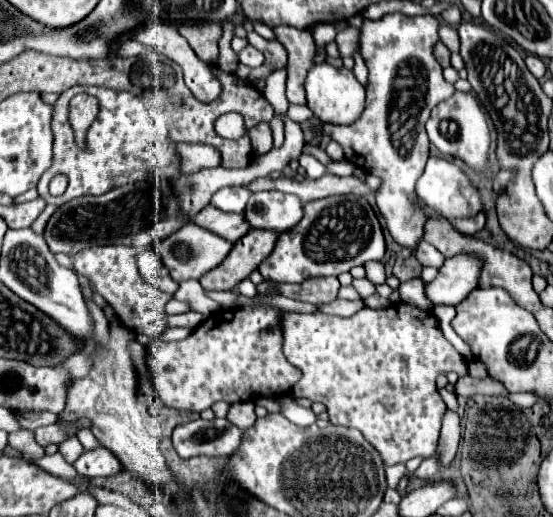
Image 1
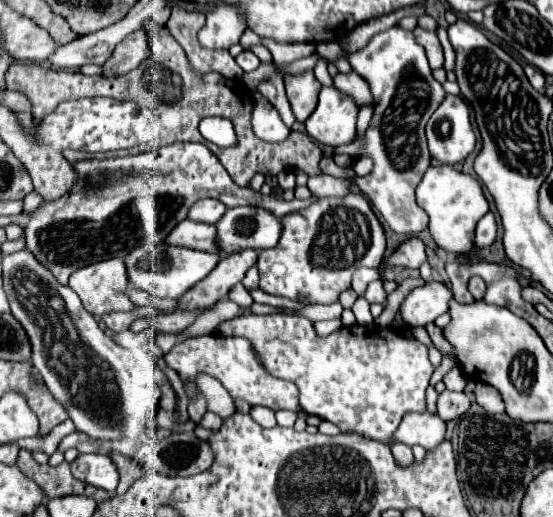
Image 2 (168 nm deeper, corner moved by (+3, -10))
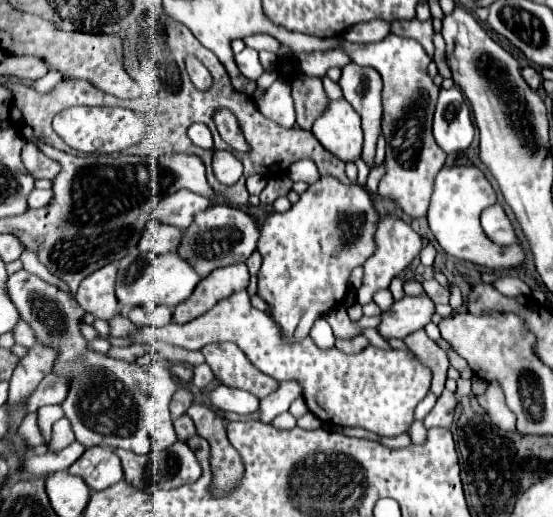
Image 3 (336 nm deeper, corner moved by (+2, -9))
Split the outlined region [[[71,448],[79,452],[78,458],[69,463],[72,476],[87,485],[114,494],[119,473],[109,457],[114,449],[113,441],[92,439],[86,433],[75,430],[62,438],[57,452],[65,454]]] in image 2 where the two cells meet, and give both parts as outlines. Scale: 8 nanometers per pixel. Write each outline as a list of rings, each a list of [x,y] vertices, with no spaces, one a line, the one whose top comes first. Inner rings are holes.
[[[75,430],[62,438],[58,444],[57,452],[65,454],[71,448],[78,450],[79,454],[109,455],[114,449],[114,443],[112,440],[92,439],[86,433]]]
[[[79,454],[76,460],[69,463],[72,476],[87,485],[99,487],[110,494],[116,492],[119,473],[109,455]]]

